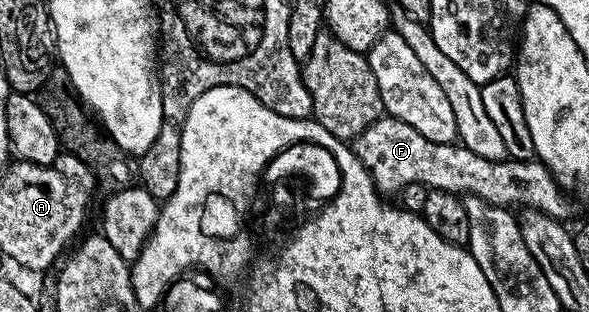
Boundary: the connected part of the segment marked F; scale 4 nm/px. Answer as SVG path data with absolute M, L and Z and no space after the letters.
M378 119L353 140L353 150L373 177L375 187L387 197L413 182L421 182L436 191L451 191L460 197L476 195L497 206L508 209L519 206L519 209L540 211L560 221L567 221L571 215L570 197L545 164L521 159L486 160L462 145L429 141L429 137L421 137L413 125L405 125L400 119Z

